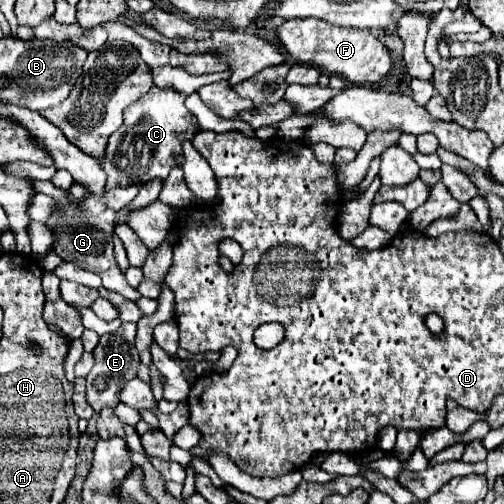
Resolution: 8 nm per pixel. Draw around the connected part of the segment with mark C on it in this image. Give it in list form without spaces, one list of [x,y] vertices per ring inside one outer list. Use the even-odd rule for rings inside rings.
[[[153,85],[141,99],[131,103],[125,111],[125,121],[123,129],[113,135],[113,145],[107,145],[107,155],[101,167],[107,171],[107,189],[113,187],[127,187],[131,183],[147,183],[151,179],[161,179],[165,181],[169,171],[177,165],[175,155],[181,153],[183,141],[191,141],[195,133],[201,131],[195,115],[191,115],[185,107],[185,93],[179,93],[171,87],[157,87]],[[129,147],[135,147],[135,159],[133,163],[127,165],[127,169],[121,169],[121,157],[129,157]]]

